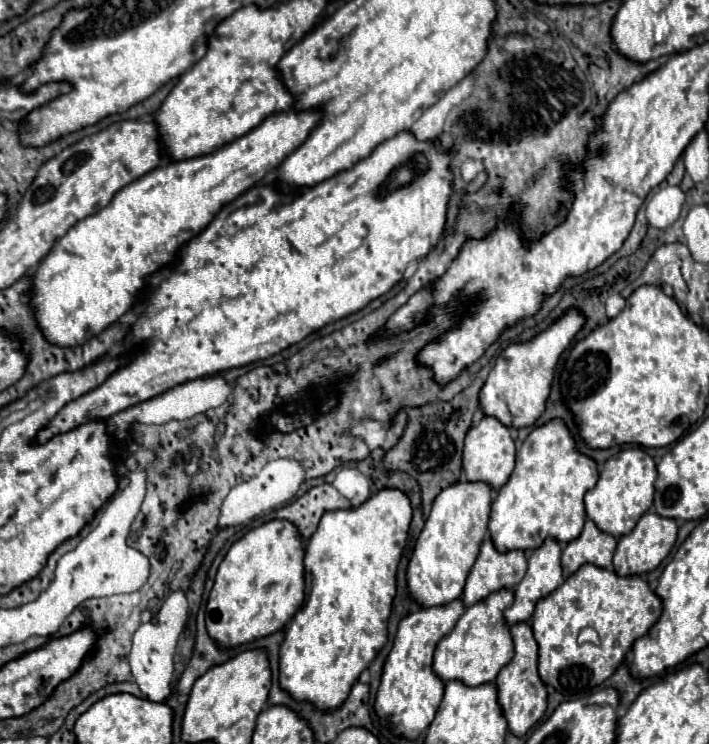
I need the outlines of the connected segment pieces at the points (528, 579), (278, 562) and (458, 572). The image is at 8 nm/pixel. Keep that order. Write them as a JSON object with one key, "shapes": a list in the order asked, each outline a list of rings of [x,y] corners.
{"shapes":[[[[552,539],[528,555],[528,571],[514,589],[514,603],[504,611],[504,623],[516,625],[530,621],[536,601],[550,595],[564,583],[560,567],[560,545]]],[[[268,521],[236,541],[218,567],[206,605],[206,629],[220,649],[236,649],[286,627],[304,603],[302,541],[290,521]]],[[[456,483],[438,495],[432,505],[430,517],[416,539],[416,547],[408,561],[406,583],[410,599],[420,607],[440,607],[462,597],[466,577],[474,565],[482,537],[488,529],[492,489],[484,483]]]]}

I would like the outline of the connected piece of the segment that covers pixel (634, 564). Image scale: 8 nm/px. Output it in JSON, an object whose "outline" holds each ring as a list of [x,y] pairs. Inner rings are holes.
{"outline":[[[652,511],[644,513],[642,519],[638,521],[638,525],[632,529],[632,533],[620,537],[618,541],[618,549],[614,553],[614,571],[620,577],[630,577],[630,575],[644,575],[654,571],[672,551],[674,543],[676,543],[676,535],[678,535],[678,525],[674,519],[666,519],[660,517]]]}

